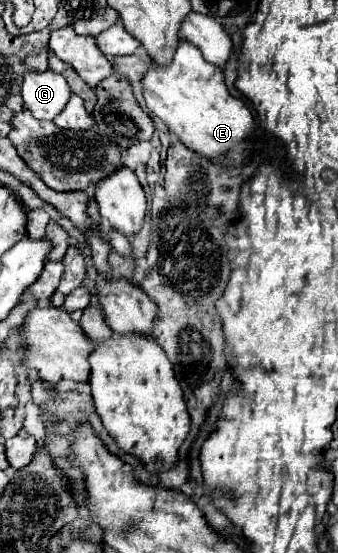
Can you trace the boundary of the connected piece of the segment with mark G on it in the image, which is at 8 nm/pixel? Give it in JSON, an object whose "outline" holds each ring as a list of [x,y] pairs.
{"outline":[[[54,71],[28,73],[22,83],[24,107],[40,121],[52,121],[68,103],[72,91],[66,79]]]}

